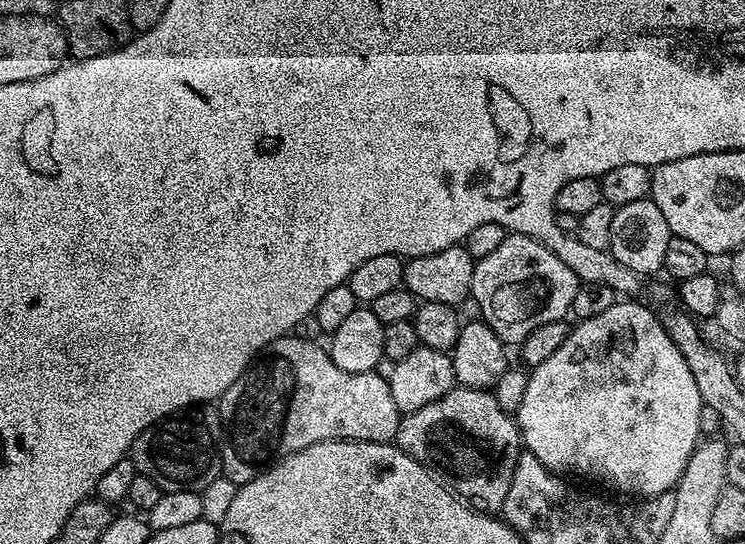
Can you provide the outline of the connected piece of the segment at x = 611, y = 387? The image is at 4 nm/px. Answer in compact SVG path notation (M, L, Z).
M612 304L593 316L588 316L580 325L569 331L568 337L572 340L572 364L539 364L537 372L531 369L528 377L526 393L528 400L522 398L520 407L514 413L516 425L520 428L520 439L527 455L538 458L542 466L546 466L552 472L565 478L576 478L572 476L589 476L592 480L601 480L620 492L629 492L632 498L647 498L649 496L660 496L663 492L672 492L680 476L686 470L686 462L692 456L698 441L701 439L700 410L701 402L698 394L698 385L694 383L694 374L690 374L690 366L686 366L686 358L674 346L670 334L666 334L661 317L655 316L648 308L640 304Z

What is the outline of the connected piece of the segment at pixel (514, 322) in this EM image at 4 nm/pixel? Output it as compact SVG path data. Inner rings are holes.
M509 234L502 246L498 246L498 250L476 261L471 299L476 300L480 307L479 319L486 321L490 330L494 330L494 334L498 334L505 345L516 346L526 338L526 334L530 334L530 330L538 330L538 326L543 326L545 322L565 319L576 300L579 288L582 288L581 281L577 280L574 270L570 270L570 266L566 266L566 262L558 258L558 254L554 254L534 238Z

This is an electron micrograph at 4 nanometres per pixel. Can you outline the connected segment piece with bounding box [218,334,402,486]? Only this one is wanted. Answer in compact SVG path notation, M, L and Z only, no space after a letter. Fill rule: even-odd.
M296 335L280 336L268 345L218 401L220 421L224 427L222 472L233 480L233 485L248 484L275 464L322 442L369 440L375 444L386 444L396 439L402 413L398 406L394 406L387 379L373 370L355 373L356 384L340 384L349 379L350 373L334 366L331 355L325 349L323 352L314 341L303 340Z

